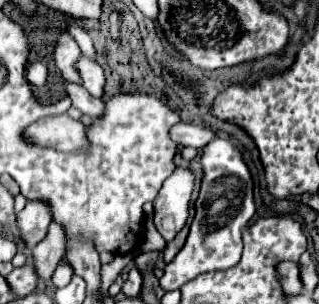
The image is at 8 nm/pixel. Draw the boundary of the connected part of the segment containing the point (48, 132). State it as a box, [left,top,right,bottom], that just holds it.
[25,113,87,151]

